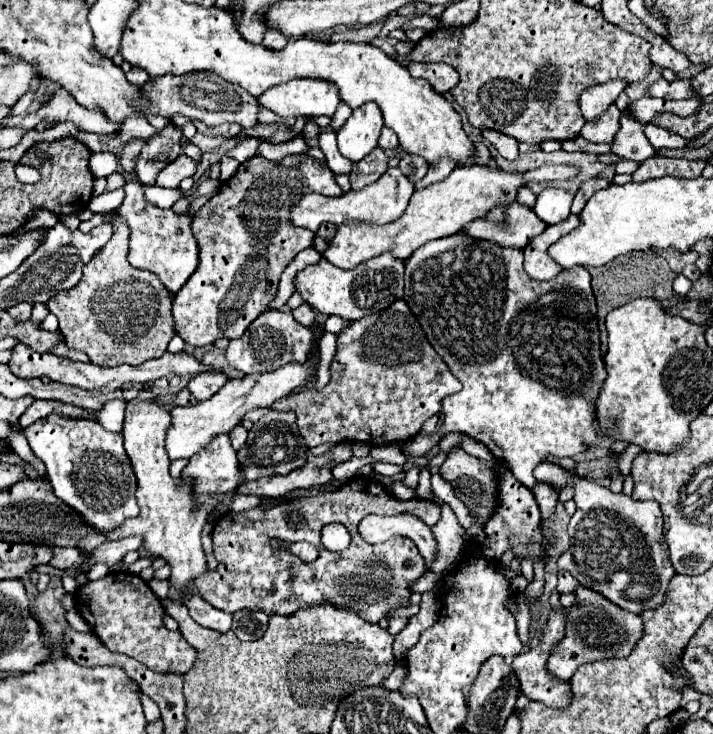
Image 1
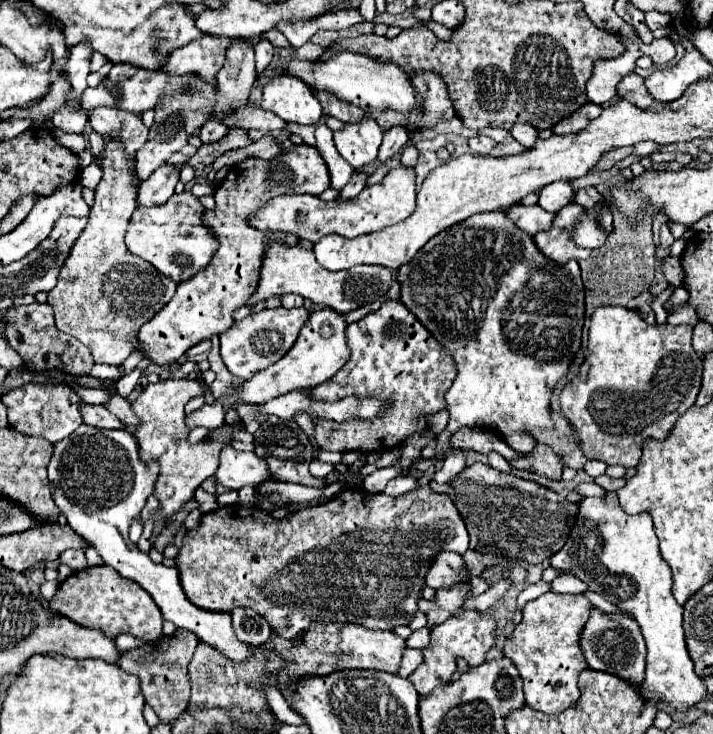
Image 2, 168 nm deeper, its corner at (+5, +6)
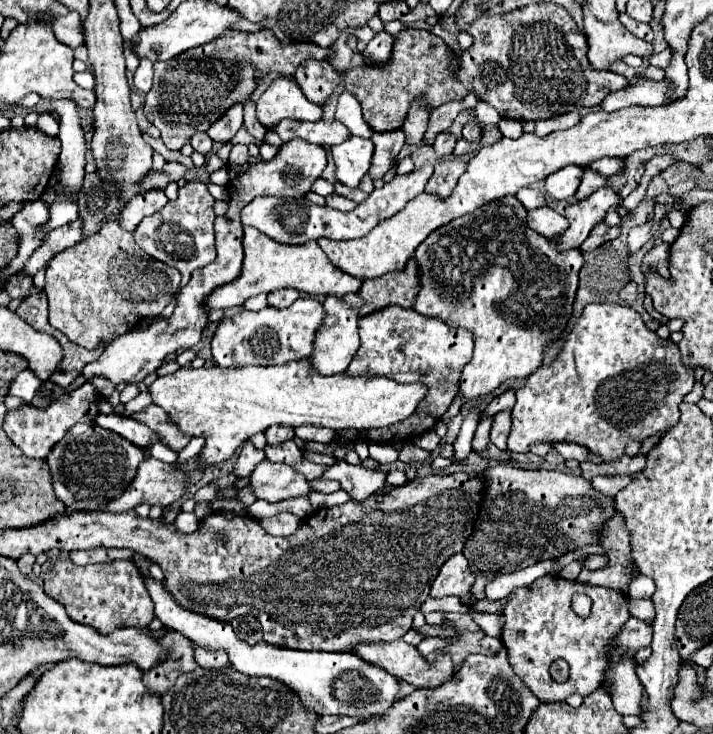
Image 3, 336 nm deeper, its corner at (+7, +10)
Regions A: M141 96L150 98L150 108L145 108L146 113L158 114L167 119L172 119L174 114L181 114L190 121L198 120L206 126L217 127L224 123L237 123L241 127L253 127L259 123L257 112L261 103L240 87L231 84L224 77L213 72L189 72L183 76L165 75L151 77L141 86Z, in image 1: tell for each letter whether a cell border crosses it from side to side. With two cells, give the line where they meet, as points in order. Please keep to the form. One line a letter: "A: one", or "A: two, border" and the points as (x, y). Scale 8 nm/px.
A: one

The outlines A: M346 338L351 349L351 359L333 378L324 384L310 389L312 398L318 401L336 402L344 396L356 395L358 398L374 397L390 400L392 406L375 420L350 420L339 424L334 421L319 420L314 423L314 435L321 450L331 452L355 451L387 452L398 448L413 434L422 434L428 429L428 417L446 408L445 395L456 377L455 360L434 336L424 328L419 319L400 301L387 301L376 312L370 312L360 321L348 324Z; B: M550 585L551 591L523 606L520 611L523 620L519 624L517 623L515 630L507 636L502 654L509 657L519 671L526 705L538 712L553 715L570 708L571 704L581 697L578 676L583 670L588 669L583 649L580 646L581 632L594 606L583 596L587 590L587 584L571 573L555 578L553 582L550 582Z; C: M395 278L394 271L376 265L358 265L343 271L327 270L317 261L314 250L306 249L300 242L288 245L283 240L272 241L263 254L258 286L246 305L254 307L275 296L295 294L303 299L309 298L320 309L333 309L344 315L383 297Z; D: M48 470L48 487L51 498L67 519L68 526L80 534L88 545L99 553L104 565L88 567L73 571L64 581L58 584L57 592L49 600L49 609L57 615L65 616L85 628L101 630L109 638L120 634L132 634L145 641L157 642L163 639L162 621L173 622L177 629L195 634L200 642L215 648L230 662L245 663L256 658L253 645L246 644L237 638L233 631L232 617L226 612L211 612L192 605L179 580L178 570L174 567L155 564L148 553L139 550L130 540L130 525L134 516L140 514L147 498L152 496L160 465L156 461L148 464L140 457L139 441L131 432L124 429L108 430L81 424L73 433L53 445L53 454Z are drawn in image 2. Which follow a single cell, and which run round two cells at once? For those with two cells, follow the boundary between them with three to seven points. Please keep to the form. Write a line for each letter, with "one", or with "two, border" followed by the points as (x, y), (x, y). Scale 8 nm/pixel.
A: one
B: two, border (551, 591), (567, 593), (582, 594)
C: one
D: two, border (104, 565), (109, 565), (121, 575), (134, 580), (154, 601), (163, 619)

